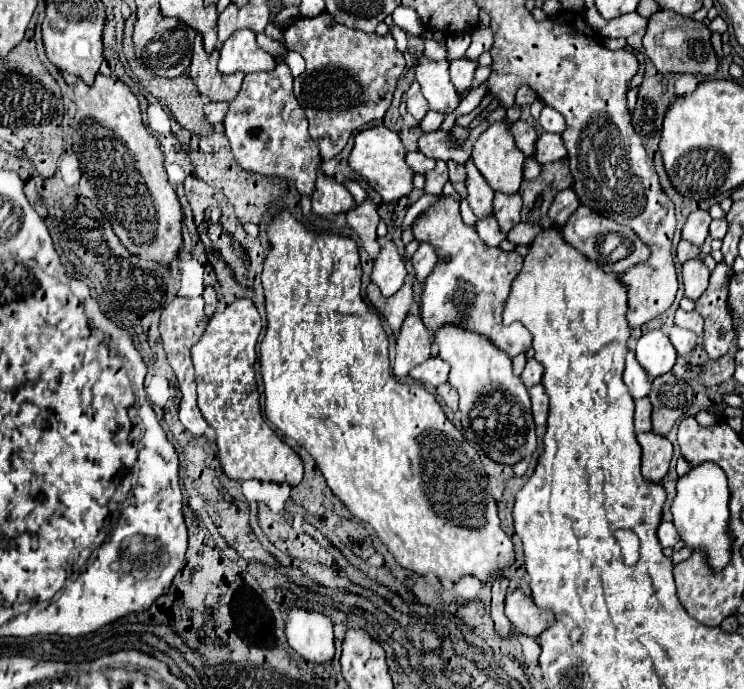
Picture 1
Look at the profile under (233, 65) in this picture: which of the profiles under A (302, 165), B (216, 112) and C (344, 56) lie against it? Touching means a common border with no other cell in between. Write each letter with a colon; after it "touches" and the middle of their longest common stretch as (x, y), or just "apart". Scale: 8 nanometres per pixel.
A: touches (267, 52)
B: apart
C: apart

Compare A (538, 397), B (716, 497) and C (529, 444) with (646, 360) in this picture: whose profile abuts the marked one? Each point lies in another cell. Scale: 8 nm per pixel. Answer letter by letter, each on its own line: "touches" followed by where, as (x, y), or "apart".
A: apart
B: apart
C: apart

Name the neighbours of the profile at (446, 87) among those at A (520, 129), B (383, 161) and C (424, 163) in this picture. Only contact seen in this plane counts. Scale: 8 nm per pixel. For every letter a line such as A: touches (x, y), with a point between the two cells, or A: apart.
A: apart
B: apart
C: apart

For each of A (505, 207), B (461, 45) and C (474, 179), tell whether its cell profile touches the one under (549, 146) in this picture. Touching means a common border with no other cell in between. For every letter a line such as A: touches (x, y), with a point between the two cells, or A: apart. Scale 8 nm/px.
A: apart
B: apart
C: apart

